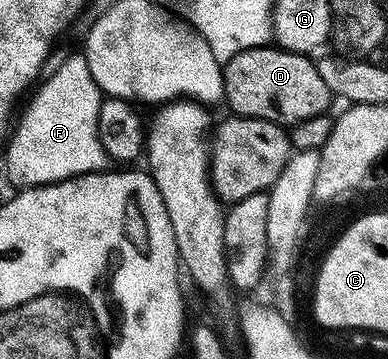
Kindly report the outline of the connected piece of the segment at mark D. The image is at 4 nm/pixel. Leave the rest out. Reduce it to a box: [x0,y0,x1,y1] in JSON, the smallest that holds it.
[223,45,333,129]

